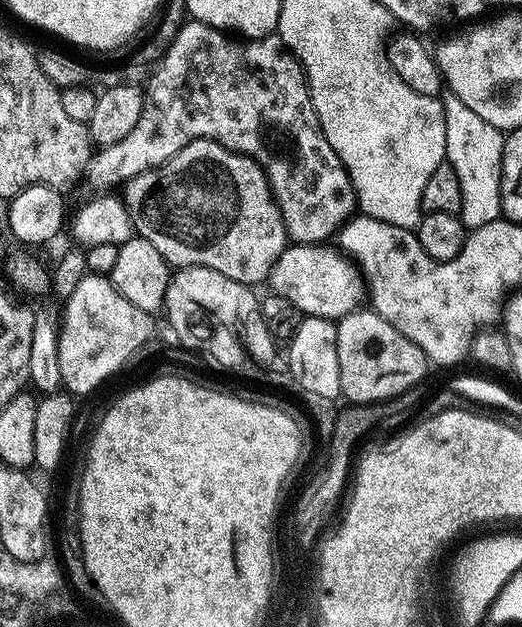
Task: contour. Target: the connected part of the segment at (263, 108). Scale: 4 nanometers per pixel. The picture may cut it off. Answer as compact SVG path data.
M188 20L180 33L173 39L172 45L157 64L154 66L159 72L159 81L191 81L191 85L183 85L183 93L203 93L208 97L207 105L211 105L211 125L207 125L207 139L217 141L224 149L232 149L234 153L243 153L251 157L261 168L271 184L271 192L275 194L275 204L279 206L279 214L283 217L283 225L287 228L287 236L292 242L304 245L313 245L326 242L326 237L334 238L341 226L356 212L357 202L355 200L355 189L351 186L351 177L341 159L329 147L325 135L319 126L319 120L315 114L315 108L311 106L311 96L307 91L307 80L303 75L303 68L295 60L294 53L283 44L277 35L261 37L258 39L236 39L226 32L214 29L212 25L204 25L201 21Z

